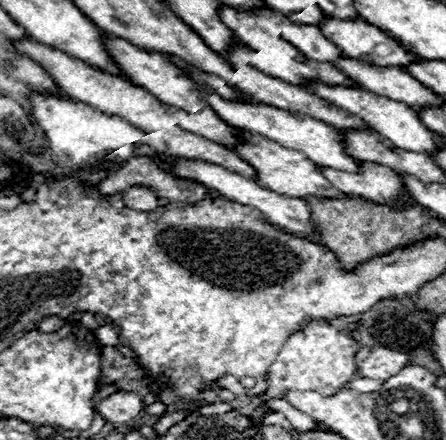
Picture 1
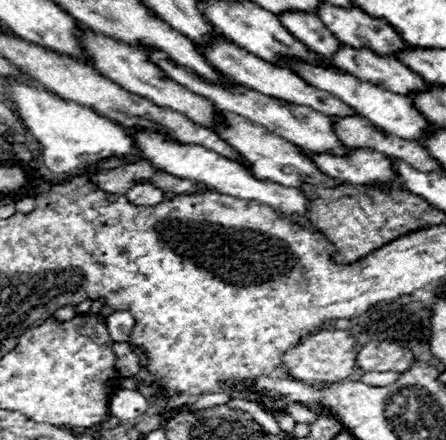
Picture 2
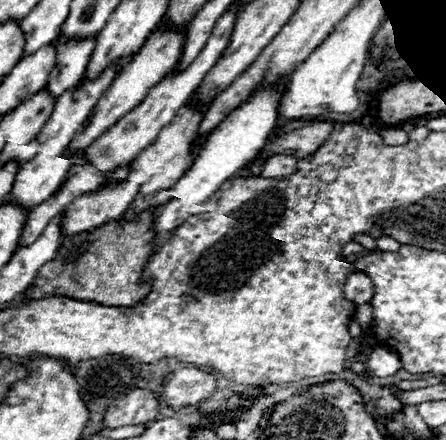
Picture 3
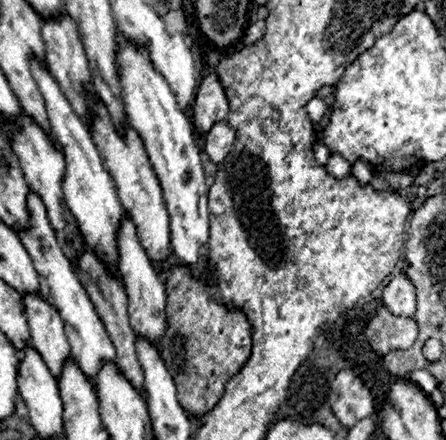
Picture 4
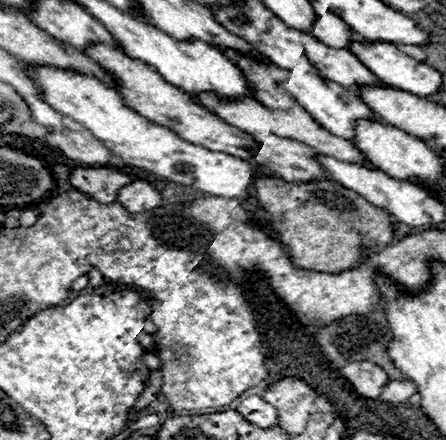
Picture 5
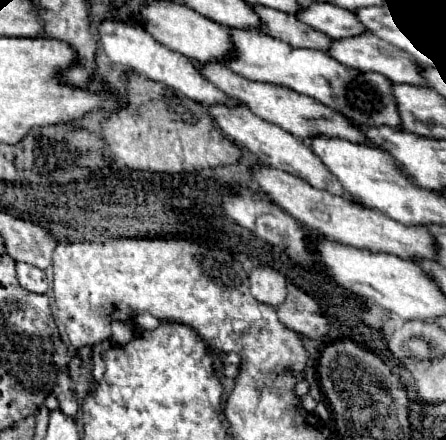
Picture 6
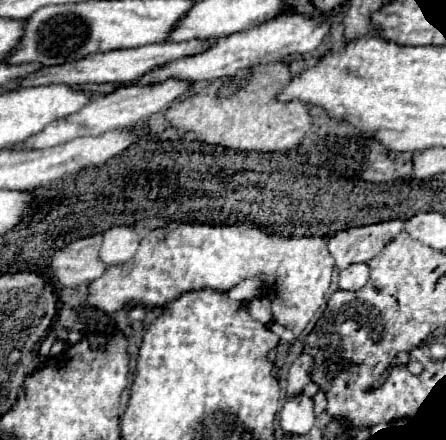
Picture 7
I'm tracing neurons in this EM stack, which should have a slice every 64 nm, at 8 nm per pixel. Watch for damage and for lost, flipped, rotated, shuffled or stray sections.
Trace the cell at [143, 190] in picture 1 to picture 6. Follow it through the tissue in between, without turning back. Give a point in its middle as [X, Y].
[268, 286]

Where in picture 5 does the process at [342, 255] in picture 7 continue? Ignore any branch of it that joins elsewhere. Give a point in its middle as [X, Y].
[294, 401]

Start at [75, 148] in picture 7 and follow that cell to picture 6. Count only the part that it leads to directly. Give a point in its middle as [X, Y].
[334, 217]

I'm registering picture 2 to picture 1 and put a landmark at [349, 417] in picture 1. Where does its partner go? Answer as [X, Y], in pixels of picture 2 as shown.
[355, 412]

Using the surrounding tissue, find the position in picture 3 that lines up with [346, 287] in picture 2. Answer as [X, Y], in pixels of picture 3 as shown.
[139, 330]

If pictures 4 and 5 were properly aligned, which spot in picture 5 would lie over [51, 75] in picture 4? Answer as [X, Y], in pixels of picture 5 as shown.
[103, 19]

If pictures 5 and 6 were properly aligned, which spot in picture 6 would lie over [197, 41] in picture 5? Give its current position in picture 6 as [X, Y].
[366, 149]

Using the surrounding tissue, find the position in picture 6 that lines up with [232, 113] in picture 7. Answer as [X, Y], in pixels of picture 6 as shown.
[183, 139]

